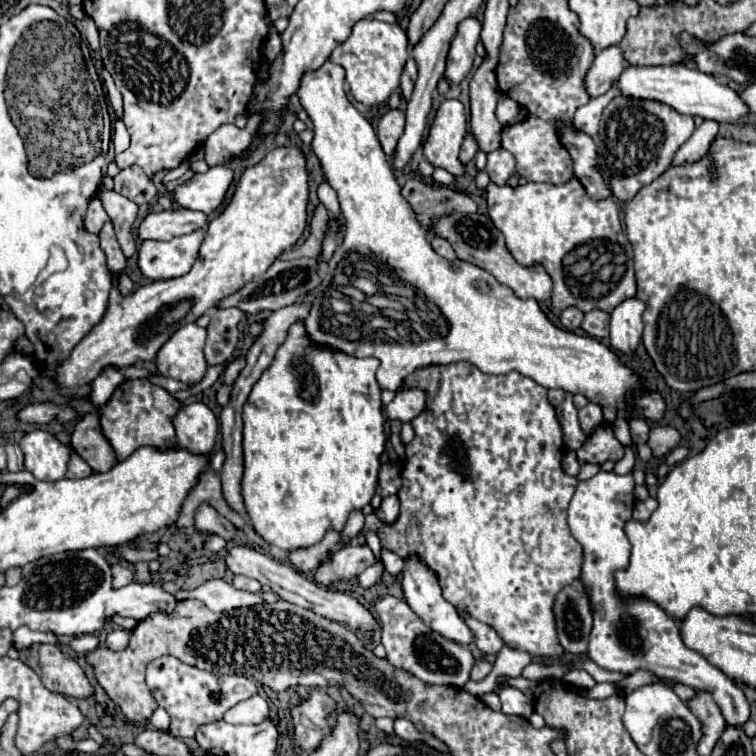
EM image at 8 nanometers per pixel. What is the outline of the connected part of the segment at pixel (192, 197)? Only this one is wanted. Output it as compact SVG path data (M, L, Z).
M215 165L207 173L193 175L187 183L179 185L173 191L173 201L183 209L203 211L209 215L221 205L225 191L231 185L231 179L233 179L231 169Z

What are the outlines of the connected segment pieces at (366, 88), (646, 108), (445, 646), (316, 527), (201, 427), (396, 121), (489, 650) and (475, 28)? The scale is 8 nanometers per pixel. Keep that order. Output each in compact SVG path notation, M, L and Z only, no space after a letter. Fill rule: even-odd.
M365 17L355 23L349 39L337 45L329 59L335 65L341 65L345 69L345 81L349 83L351 95L359 103L369 105L369 107L381 105L399 87L403 65L409 59L407 35L399 27L399 23L383 23L373 17Z
M615 97L603 111L601 117L601 127L599 127L599 135L595 137L595 145L597 145L597 155L599 155L599 165L603 175L609 181L609 187L613 191L613 195L619 201L631 201L631 197L635 197L635 193L639 193L639 189L643 185L649 185L651 181L655 181L655 177L659 177L659 173L663 173L663 169L669 169L675 151L691 137L691 133L695 131L695 123L691 115L681 115L677 113L673 107L657 103L657 101L639 101L637 109L635 109L635 99L629 97Z
M383 595L373 601L373 607L381 625L381 645L387 651L387 661L391 661L395 669L403 669L427 685L463 687L471 679L471 669L475 665L473 653L467 647L447 641L429 629L403 599Z
M295 323L289 329L289 335L285 343L279 347L275 361L271 367L261 375L261 379L255 383L245 407L243 407L243 455L245 455L245 475L243 475L243 501L247 515L251 519L251 525L259 537L263 537L269 545L275 545L285 551L293 549L307 549L311 545L317 545L327 531L341 531L347 523L347 517L351 511L361 511L365 505L371 503L375 489L377 489L377 473L381 467L381 455L385 451L385 419L381 411L381 389L375 381L375 371L379 367L379 361L375 357L357 359L343 353L335 353L329 347L311 347L303 323Z
M189 403L181 405L179 413L173 417L173 425L177 431L177 443L179 447L191 451L191 453L205 453L209 455L217 441L217 417L213 411L201 403Z
M391 109L379 119L377 139L389 159L393 159L393 155L395 155L395 149L397 149L399 137L403 135L403 129L405 129L405 113L399 109Z
M463 611L463 617L465 617L465 623L469 625L469 629L475 633L475 645L479 647L479 651L485 655L497 655L503 647L503 641L497 635L497 631L485 623L473 619L467 611Z
M467 17L459 23L457 35L451 41L445 71L445 79L449 79L453 85L463 81L465 75L471 71L473 61L477 57L475 47L479 45L479 33L481 33L481 21L477 17Z

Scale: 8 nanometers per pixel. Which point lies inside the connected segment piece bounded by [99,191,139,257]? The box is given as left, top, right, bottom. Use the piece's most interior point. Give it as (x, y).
(122, 211)

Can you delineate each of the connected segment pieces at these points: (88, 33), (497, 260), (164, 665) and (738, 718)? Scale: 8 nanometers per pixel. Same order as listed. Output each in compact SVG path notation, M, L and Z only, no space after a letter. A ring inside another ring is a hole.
M85 16L82 20L73 21L72 23L76 25L86 38L89 47L96 53L100 53L100 41L99 41L99 31L94 23L94 21L89 17Z
M449 213L449 215L439 217L437 219L437 225L429 227L429 233L435 235L435 237L447 239L451 243L455 255L461 261L473 263L473 265L489 271L501 285L507 285L517 297L521 297L521 299L533 297L537 301L543 301L543 299L549 299L551 297L551 279L543 271L543 267L539 267L539 265L535 265L535 267L521 267L511 257L511 253L507 251L505 241L503 241L503 235L493 227L493 223L491 223L489 217L475 213L473 215L473 235L471 235L471 215Z
M163 655L147 665L147 687L151 689L157 705L163 707L171 717L169 733L179 739L195 737L201 725L221 721L233 705L257 693L253 679L241 675L225 675L217 679L213 673L195 669L193 665L187 665L171 655Z
M599 471L587 481L579 481L577 491L569 505L569 527L575 539L583 545L583 567L581 567L581 583L589 591L589 599L593 605L593 631L589 639L589 653L587 657L595 661L599 667L607 671L619 673L633 673L637 669L653 671L661 679L675 679L685 683L693 689L705 689L713 693L713 699L723 711L727 725L743 727L749 721L751 705L743 693L743 689L729 679L723 671L713 667L701 653L689 649L679 631L679 623L671 619L659 605L639 599L623 601L615 591L613 571L623 569L629 565L631 557L631 543L623 531L625 521L631 519L633 511L633 477L631 475L615 475ZM623 619L635 619L637 629L635 635L641 639L637 649L629 649L621 639L621 627L625 625Z

